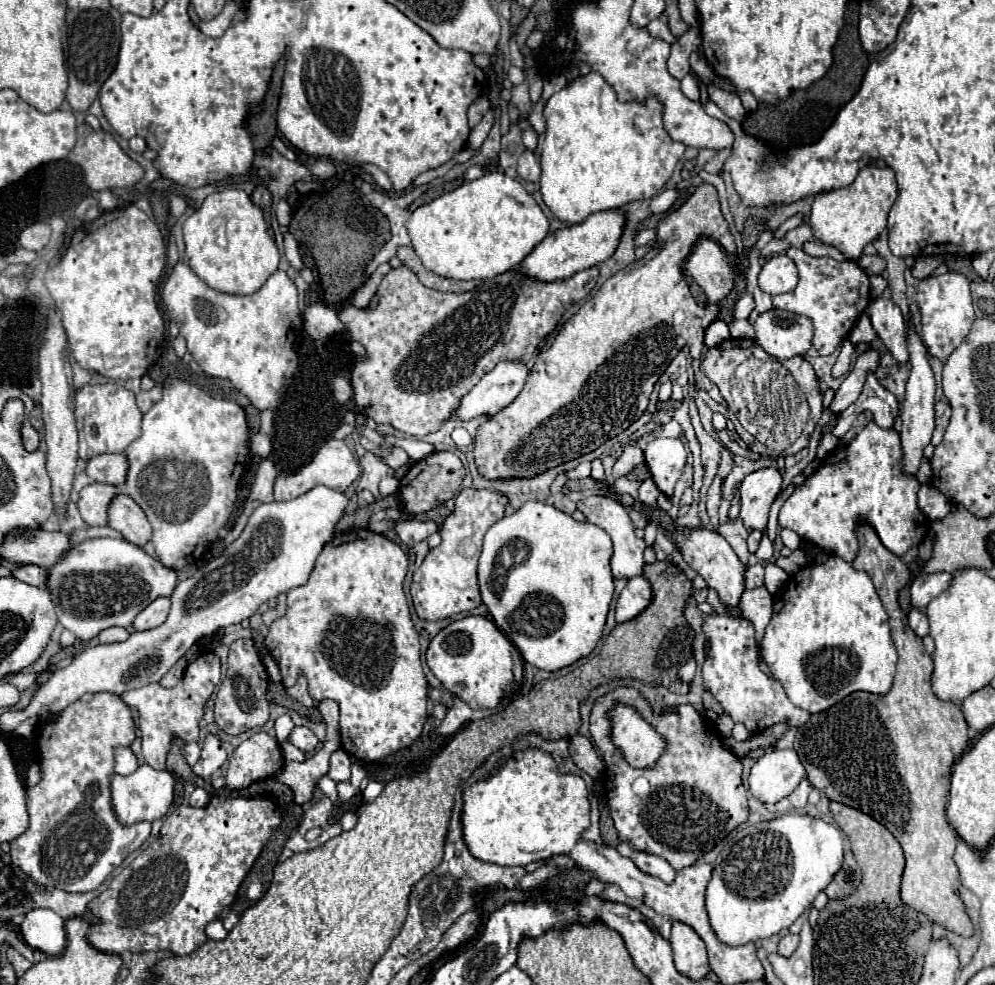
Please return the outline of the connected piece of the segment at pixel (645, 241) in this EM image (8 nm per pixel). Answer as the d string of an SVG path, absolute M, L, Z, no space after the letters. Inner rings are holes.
M643 229L637 239L635 239L637 245L647 245L647 247L655 247L657 245L657 233L655 229Z

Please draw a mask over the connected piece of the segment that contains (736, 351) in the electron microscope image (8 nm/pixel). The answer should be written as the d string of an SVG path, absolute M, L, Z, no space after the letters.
M727 339L721 345L709 349L703 359L703 371L705 375L719 387L723 399L731 403L731 391L729 391L729 379L737 365L747 361L749 357L763 359L763 349L751 341L751 339Z

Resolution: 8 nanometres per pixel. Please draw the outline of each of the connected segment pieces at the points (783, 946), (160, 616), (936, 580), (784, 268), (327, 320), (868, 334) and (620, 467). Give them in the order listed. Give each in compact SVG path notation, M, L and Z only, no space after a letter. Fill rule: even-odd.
M785 935L781 941L779 941L779 947L777 947L777 953L783 955L783 957L791 957L793 951L797 949L799 945L799 935Z
M159 597L135 617L133 625L137 631L159 627L167 619L167 613L169 613L169 597Z
M933 573L933 575L921 575L917 577L909 591L911 591L911 607L917 611L923 611L929 601L939 597L951 581L951 573Z
M773 255L765 261L759 273L759 287L769 295L779 295L795 289L799 277L797 267L787 255Z
M313 303L303 311L303 323L305 323L305 331L313 339L325 339L329 335L343 331L341 321L337 319L337 311L321 303Z
M863 313L857 321L855 321L855 327L851 329L851 335L849 335L849 341L853 347L857 347L859 343L871 343L875 339L875 331L871 327L871 321L869 317Z
M637 445L625 447L623 453L621 453L621 457L617 459L617 463L615 463L615 467L613 467L613 477L617 479L617 477L627 475L631 469L635 469L637 465L641 465L643 461L645 461L643 451L641 451Z

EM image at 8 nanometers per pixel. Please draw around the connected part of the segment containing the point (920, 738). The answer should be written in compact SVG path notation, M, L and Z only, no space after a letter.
M859 525L857 537L861 549L853 561L853 567L859 571L863 569L871 577L875 591L889 615L891 637L899 653L893 687L887 695L871 695L863 691L851 693L849 697L829 707L827 711L811 715L811 719L797 731L793 751L799 755L807 779L815 789L819 789L831 801L839 801L843 805L849 805L853 809L871 815L875 821L883 823L883 827L887 827L893 833L893 837L901 843L907 861L901 883L901 901L907 907L923 913L933 923L939 923L961 937L971 937L975 929L959 897L961 883L959 883L957 865L953 861L959 835L951 827L945 815L953 765L969 747L967 721L957 703L941 701L933 693L931 689L933 659L923 649L921 639L913 635L913 631L907 627L907 615L899 609L897 591L909 583L907 565L897 555L893 555L889 549L883 547L877 533L869 525Z

